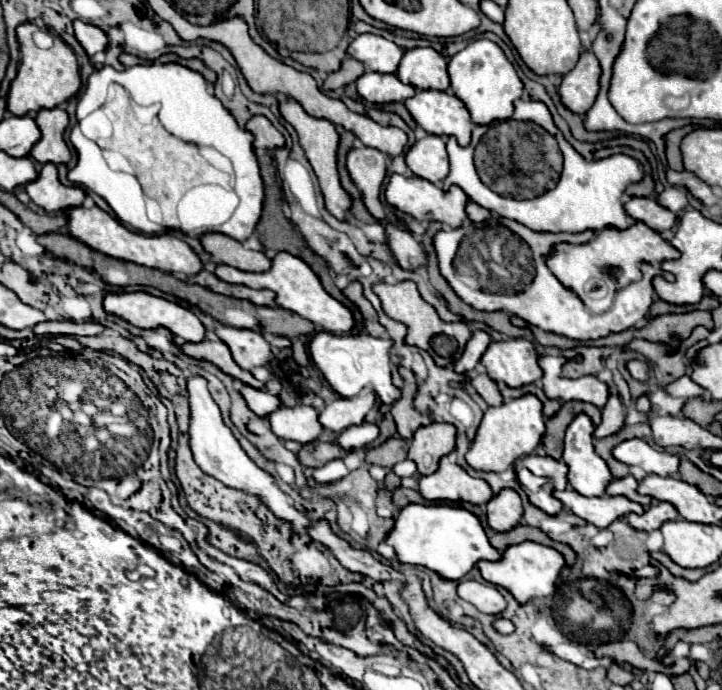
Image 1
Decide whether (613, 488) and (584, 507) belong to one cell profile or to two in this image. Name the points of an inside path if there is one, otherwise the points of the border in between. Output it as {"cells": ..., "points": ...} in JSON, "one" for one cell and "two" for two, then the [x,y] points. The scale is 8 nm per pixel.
{"cells":"two","points":[[606,493],[609,496],[626,496],[629,500],[638,502],[645,508]]}

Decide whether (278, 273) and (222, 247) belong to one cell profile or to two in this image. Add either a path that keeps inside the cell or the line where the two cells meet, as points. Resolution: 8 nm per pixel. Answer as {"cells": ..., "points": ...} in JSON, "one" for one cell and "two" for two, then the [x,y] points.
{"cells":"two","points":[[217,265],[226,264],[245,272],[259,273],[269,270],[272,266],[272,260]]}

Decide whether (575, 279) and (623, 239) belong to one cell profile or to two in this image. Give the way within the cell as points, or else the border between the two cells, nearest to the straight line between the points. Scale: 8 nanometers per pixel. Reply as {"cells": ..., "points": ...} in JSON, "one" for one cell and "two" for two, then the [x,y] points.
{"cells":"one","points":[[598,260]]}

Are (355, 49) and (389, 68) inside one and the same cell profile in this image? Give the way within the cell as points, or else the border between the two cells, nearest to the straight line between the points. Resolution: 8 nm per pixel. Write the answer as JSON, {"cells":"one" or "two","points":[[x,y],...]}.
{"cells":"one","points":[[374,54]]}

